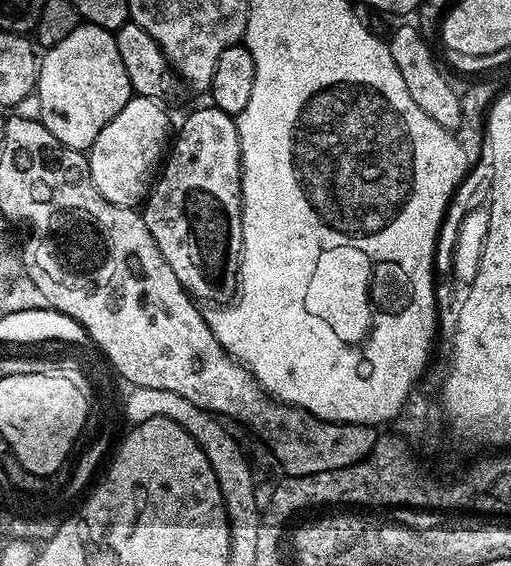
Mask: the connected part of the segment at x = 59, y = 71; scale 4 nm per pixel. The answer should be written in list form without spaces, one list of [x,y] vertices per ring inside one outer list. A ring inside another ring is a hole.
[[[97,25],[83,26],[73,42],[57,56],[59,59],[47,67],[45,64],[38,77],[36,100],[38,99],[38,105],[42,109],[40,121],[52,133],[52,137],[56,137],[56,141],[83,153],[93,148],[102,131],[126,108],[132,98],[128,73],[124,70],[124,61],[120,61],[118,40],[110,34],[109,30]]]

